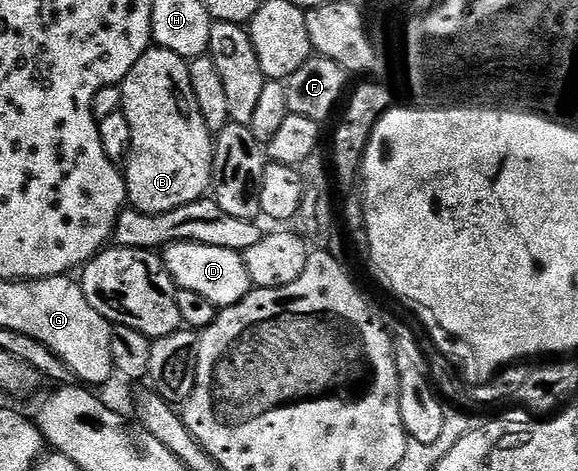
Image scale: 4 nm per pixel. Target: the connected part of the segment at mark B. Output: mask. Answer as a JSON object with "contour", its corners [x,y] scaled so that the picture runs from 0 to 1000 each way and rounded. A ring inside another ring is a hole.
{"contour":[[[265,96],[234,130],[206,180],[209,234],[227,265],[227,316],[213,355],[216,412],[228,446],[289,452],[356,420],[369,384],[370,289],[337,214],[327,134]]]}

